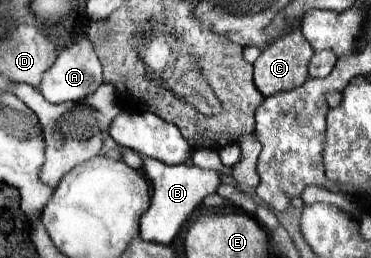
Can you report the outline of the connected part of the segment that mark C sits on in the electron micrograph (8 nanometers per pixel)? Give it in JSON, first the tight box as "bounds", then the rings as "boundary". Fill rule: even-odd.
{"bounds":[255,25,313,97],"boundary":[[[297,25],[293,33],[279,37],[275,43],[271,43],[261,51],[259,59],[255,61],[255,87],[263,97],[271,97],[277,91],[289,91],[299,87],[307,79],[307,65],[311,55],[313,47],[309,45],[309,41],[305,41]]]}

